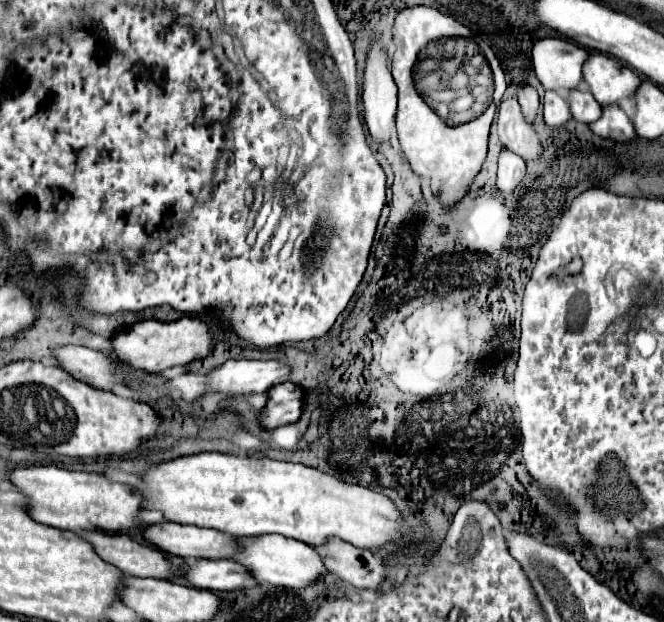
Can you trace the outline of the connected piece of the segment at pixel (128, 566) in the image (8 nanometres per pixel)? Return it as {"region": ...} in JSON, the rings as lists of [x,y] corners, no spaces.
{"region":[[[83,532],[81,536],[85,536],[93,544],[95,552],[105,562],[117,566],[129,576],[159,580],[171,580],[175,576],[169,556],[151,544],[133,540],[125,534]]]}

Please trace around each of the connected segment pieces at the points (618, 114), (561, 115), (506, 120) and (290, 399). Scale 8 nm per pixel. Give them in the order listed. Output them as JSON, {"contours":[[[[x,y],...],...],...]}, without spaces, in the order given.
{"contours":[[[[605,106],[599,122],[589,126],[601,138],[609,138],[615,142],[631,142],[637,136],[635,126],[631,126],[629,116],[619,106]]],[[[545,92],[543,98],[543,114],[547,126],[563,126],[563,122],[571,120],[571,110],[567,100],[557,92]]],[[[517,98],[501,102],[497,132],[507,150],[519,154],[525,160],[533,160],[539,156],[539,136],[535,134],[533,126],[525,122]]],[[[283,382],[269,390],[269,402],[263,410],[263,426],[267,430],[273,430],[281,424],[297,422],[305,406],[305,390],[299,384]]]]}

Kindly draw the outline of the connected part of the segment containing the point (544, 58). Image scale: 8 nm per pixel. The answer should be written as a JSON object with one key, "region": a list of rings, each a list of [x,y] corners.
{"region":[[[543,38],[535,44],[533,58],[533,70],[539,82],[545,86],[545,90],[575,90],[583,84],[583,64],[589,58],[589,52],[585,48],[563,38]]]}

